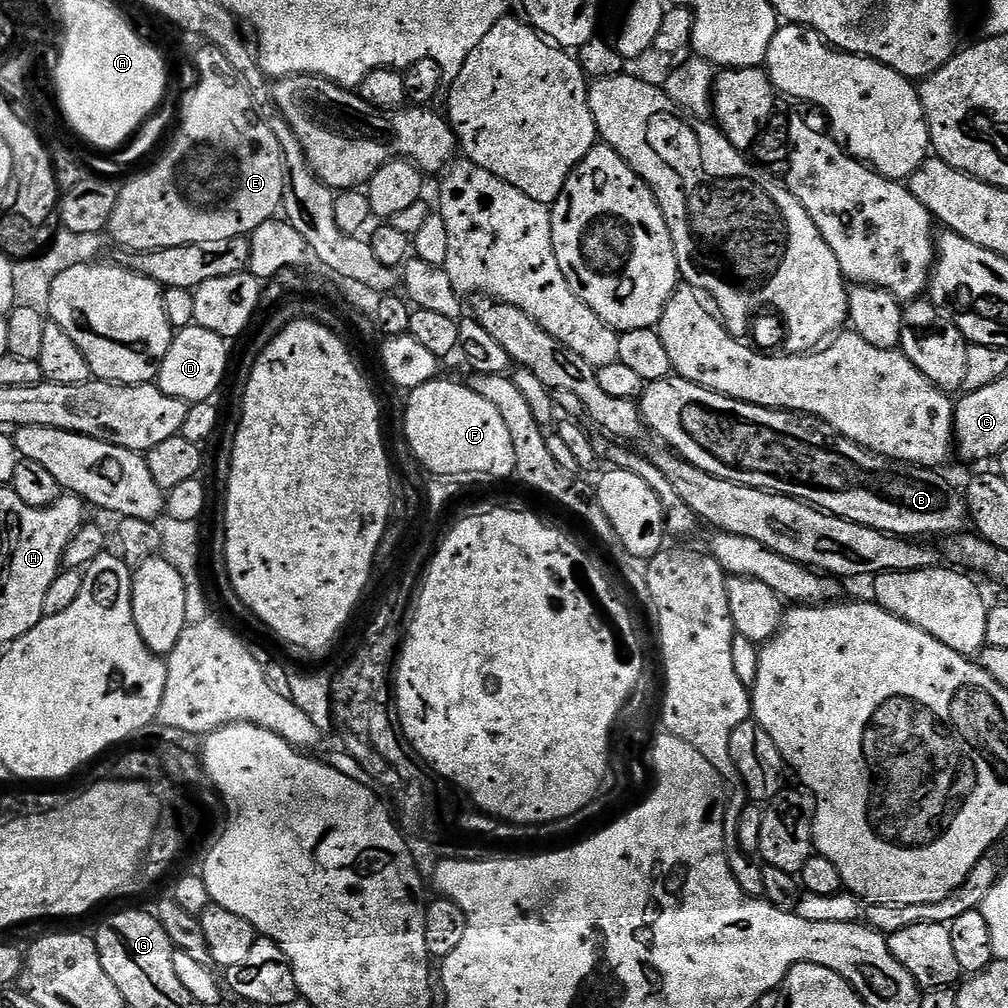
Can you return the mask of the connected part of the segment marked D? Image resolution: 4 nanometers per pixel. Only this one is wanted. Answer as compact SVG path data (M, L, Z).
M195 326L181 328L173 335L166 358L162 358L155 383L166 394L170 394L170 398L184 400L190 406L211 401L228 372L228 348L229 341L210 330Z

